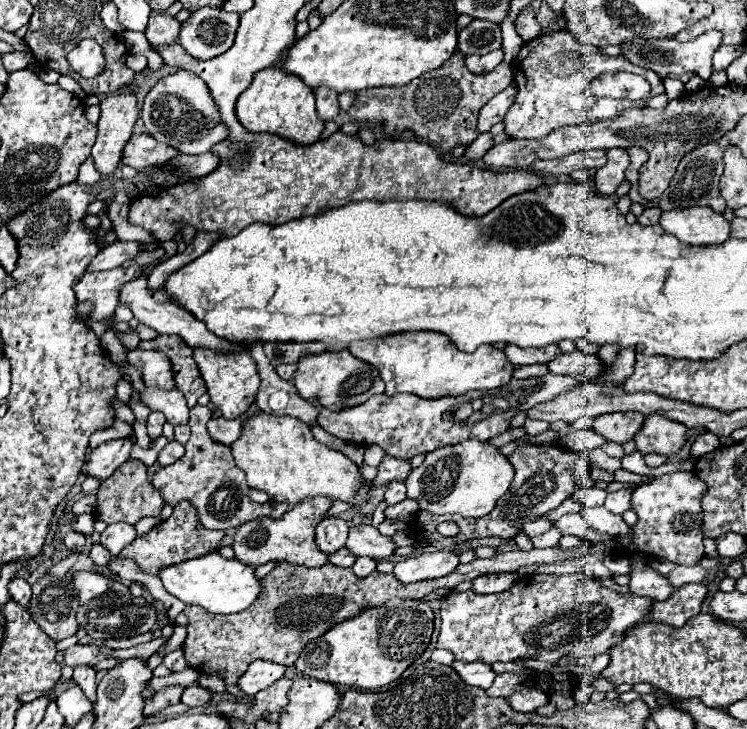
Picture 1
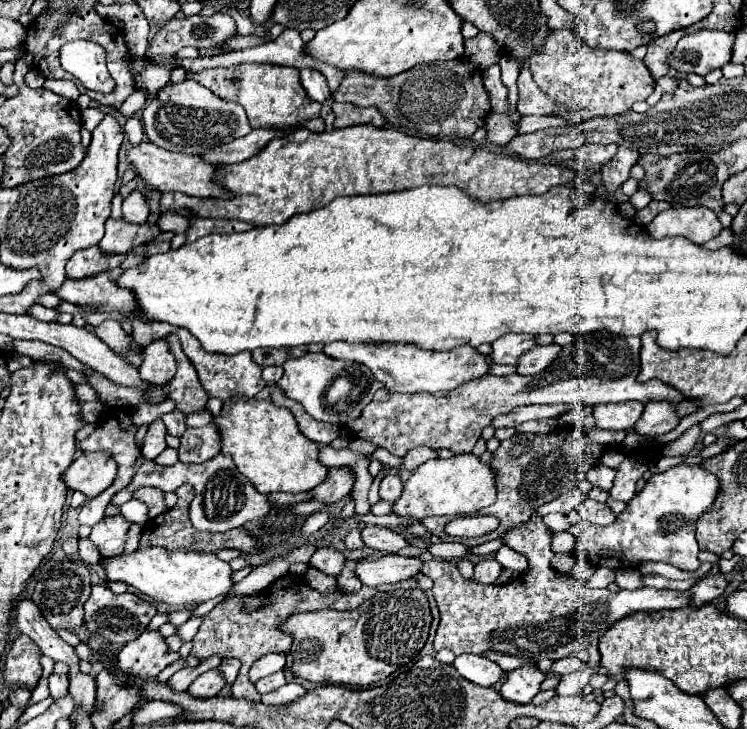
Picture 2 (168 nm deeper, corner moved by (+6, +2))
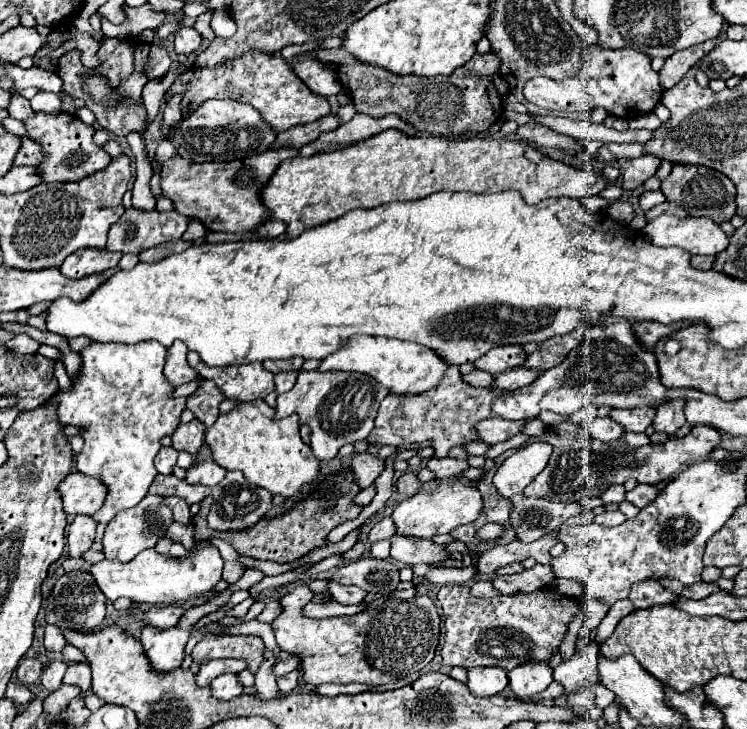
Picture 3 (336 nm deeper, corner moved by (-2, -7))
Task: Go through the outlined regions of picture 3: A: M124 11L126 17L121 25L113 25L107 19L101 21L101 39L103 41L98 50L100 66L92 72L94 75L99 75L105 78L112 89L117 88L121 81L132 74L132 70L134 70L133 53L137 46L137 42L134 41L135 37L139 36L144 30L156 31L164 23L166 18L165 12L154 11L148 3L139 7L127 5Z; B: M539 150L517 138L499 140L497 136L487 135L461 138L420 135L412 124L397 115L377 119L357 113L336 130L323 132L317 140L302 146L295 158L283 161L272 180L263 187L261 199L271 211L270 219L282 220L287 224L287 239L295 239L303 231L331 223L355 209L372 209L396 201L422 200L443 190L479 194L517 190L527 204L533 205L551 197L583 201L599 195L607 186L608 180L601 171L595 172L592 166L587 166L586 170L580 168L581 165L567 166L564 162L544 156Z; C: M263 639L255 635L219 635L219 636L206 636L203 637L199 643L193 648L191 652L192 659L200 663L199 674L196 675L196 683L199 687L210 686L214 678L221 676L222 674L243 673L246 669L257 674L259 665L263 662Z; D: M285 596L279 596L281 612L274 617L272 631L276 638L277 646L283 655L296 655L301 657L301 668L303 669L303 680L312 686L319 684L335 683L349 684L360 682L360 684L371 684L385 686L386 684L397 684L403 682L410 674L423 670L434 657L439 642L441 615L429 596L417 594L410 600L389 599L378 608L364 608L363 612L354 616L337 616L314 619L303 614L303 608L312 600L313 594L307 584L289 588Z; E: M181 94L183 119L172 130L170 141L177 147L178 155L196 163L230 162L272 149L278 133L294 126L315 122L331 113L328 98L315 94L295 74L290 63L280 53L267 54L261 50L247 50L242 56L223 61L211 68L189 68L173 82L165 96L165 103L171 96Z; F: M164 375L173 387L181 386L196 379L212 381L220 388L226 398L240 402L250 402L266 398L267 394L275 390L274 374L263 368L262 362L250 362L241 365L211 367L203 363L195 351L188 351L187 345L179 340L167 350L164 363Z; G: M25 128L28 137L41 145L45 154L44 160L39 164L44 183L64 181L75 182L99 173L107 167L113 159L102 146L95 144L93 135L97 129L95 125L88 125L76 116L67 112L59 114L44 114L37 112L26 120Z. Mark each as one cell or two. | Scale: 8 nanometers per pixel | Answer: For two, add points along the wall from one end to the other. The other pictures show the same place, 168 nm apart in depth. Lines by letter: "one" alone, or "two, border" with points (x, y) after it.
A: two, border (103, 40), (115, 37), (133, 41)
B: two, border (418, 134), (407, 134), (400, 129), (390, 128), (333, 151), (310, 156), (298, 155)
C: two, border (200, 664), (213, 658), (242, 658), (247, 663), (248, 668)
D: one
E: two, border (183, 118), (207, 99), (236, 99), (252, 105), (261, 118), (278, 132)
F: two, border (188, 351), (185, 356), (187, 362), (199, 377)
G: one

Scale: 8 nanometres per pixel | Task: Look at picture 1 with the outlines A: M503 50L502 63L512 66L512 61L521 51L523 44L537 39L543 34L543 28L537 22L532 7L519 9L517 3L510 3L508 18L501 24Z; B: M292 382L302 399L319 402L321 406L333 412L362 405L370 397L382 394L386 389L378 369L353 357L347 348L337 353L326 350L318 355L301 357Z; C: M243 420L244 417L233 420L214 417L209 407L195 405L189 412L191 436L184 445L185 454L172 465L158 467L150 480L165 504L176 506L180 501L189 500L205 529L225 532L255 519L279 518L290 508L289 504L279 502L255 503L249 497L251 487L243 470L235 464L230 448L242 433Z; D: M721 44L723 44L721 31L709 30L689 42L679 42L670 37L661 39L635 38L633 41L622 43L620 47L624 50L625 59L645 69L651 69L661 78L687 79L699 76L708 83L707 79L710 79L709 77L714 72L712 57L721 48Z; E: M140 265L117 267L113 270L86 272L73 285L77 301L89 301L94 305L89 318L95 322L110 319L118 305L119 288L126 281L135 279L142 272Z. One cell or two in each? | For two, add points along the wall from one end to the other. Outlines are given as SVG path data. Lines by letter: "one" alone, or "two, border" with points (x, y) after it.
A: two, border (522, 10), (514, 19), (514, 26), (518, 36), (524, 42)
B: one
C: two, border (213, 416), (206, 425), (208, 436), (217, 442), (229, 446)
D: one
E: one

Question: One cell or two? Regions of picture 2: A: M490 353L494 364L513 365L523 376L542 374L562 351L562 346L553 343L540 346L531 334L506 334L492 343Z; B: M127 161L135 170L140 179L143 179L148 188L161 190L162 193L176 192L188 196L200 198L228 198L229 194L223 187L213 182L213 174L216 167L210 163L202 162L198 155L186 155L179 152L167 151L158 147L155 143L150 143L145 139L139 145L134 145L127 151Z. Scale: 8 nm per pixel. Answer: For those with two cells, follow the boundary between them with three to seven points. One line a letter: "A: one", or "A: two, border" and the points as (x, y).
A: two, border (537, 346), (529, 349), (515, 363), (516, 365)
B: one

